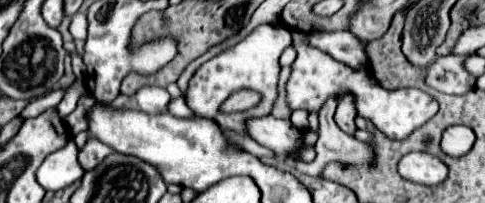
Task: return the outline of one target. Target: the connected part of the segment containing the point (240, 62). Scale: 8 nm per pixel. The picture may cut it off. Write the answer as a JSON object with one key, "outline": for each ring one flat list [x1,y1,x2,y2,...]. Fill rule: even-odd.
{"outline":[[262,24,258,28,254,28,242,42,238,42,236,46,224,50,222,54,214,56,212,60,208,60,206,64,202,64,196,74,190,78,188,82,188,90,186,90,186,100,190,110,194,112,196,118,204,118,208,116,210,119,216,120,222,136,228,144,234,144,226,132,238,132,238,134,246,134,246,120,258,118,258,116,266,116,266,98,272,100,272,106,278,98,278,76,280,76,280,56,282,52,292,44,292,32,286,26,268,26],[238,88,258,88,258,92,266,94,266,98,262,96,262,102,248,110,248,112,226,114,220,112,220,104,226,100,226,96,230,96,234,90]]}

